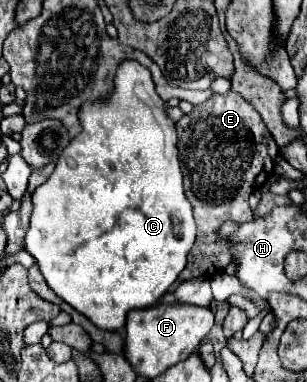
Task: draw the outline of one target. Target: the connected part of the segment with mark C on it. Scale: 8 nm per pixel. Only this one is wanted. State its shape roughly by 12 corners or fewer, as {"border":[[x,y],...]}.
{"border":[[151,71],[33,193],[25,249],[99,329],[159,303],[195,243]]}

